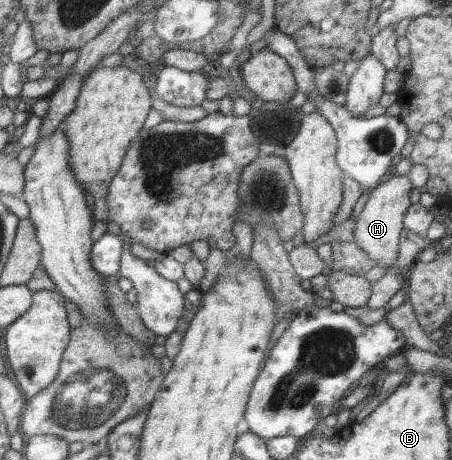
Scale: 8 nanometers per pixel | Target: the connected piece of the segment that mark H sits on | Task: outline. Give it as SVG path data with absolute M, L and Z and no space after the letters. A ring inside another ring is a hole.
M390 175L385 177L376 187L372 188L362 211L355 221L354 242L371 259L374 259L376 266L390 268L397 259L398 234L402 228L402 217L409 205L410 190L412 184L408 175Z

